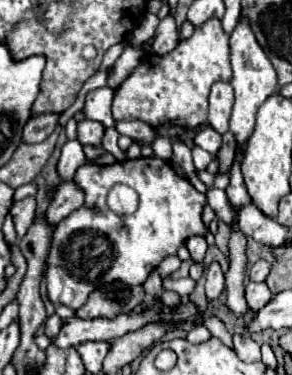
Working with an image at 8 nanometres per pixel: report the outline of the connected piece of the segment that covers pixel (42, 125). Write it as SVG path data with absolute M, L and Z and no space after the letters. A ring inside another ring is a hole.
M41 114L29 120L29 124L25 124L25 132L23 132L23 142L25 144L37 144L41 140L45 140L57 126L57 118L59 114Z

